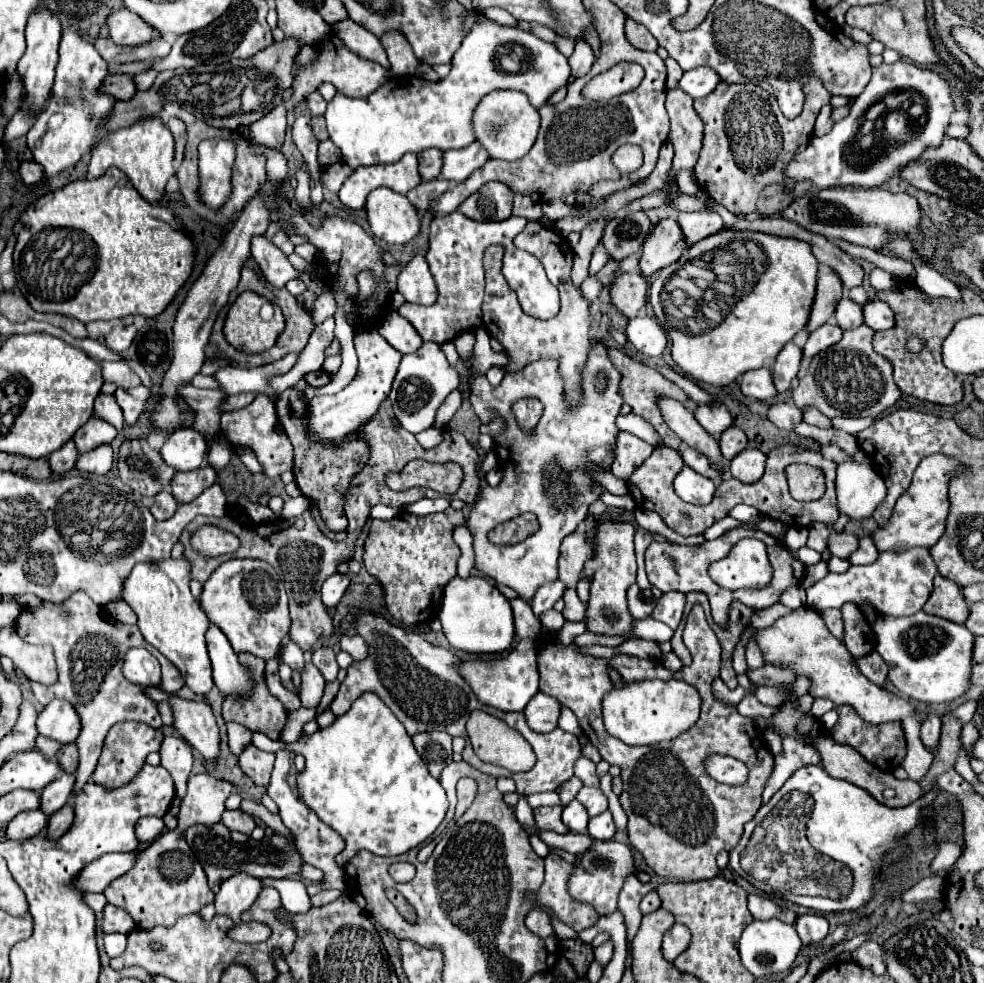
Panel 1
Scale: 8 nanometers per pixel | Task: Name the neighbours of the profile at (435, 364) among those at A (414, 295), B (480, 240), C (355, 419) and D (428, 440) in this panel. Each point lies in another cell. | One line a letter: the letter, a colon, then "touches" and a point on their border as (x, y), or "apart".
A: apart
B: touches (432, 341)
C: touches (394, 377)
D: touches (423, 430)

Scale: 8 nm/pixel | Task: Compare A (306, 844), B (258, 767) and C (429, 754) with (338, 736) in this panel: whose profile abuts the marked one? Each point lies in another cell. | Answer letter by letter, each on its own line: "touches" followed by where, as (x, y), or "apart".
A: touches (329, 827)
B: touches (262, 749)
C: touches (422, 760)

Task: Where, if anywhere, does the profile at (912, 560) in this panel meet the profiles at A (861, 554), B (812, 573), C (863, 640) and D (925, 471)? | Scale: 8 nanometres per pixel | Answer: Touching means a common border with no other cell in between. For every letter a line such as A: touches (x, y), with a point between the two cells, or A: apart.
A: touches (868, 563)
B: touches (817, 580)
C: touches (852, 602)
D: touches (904, 551)

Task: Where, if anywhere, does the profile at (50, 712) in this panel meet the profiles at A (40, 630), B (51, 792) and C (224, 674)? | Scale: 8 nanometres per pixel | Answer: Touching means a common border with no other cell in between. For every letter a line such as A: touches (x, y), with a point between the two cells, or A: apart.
A: touches (73, 709)
B: apart
C: apart

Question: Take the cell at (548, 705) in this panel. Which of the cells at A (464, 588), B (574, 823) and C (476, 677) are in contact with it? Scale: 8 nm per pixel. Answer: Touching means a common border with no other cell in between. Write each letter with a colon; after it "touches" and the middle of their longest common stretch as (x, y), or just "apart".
A: apart
B: apart
C: touches (528, 700)

